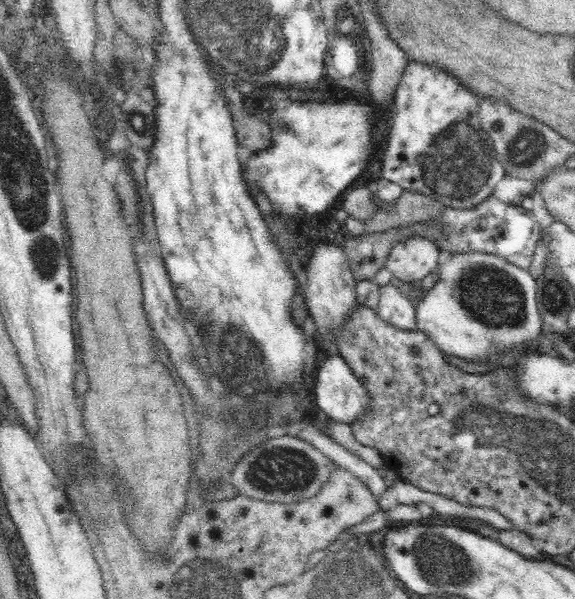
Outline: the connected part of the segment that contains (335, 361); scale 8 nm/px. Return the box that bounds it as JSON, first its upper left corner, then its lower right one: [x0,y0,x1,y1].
[314,354,371,425]

